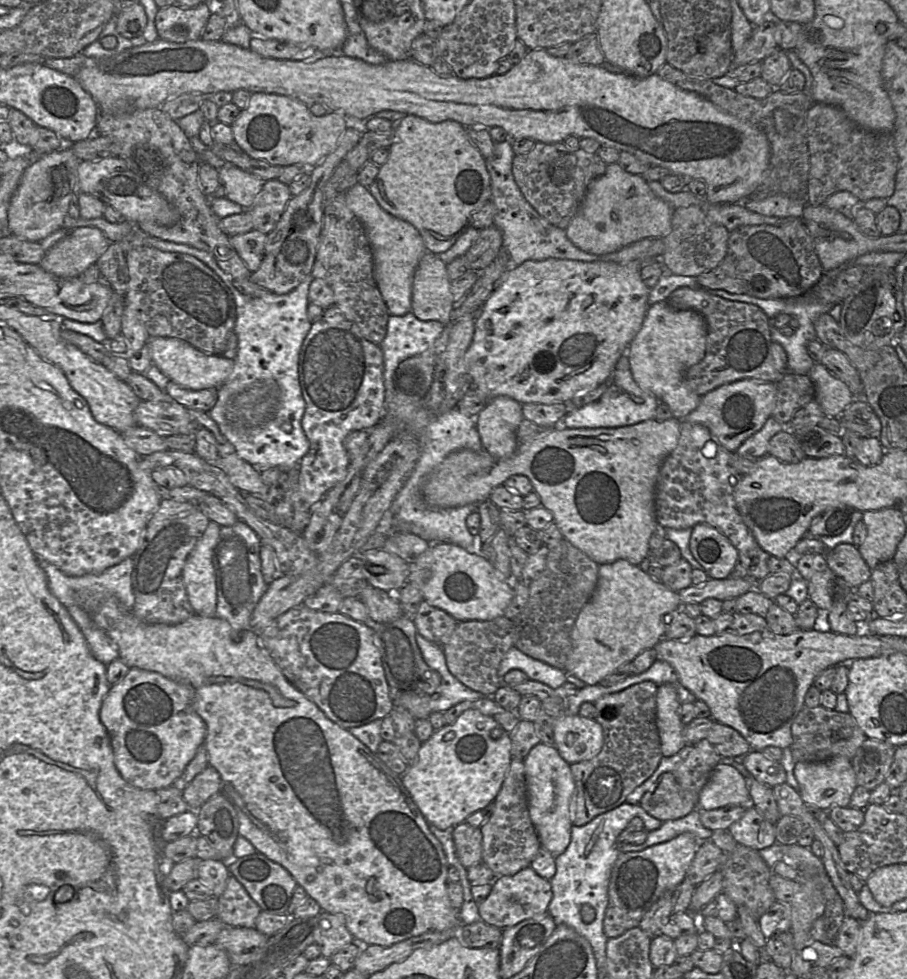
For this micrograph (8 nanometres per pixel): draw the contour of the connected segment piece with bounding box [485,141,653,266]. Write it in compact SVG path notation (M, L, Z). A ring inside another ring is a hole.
M511 141L494 142L493 156L485 160L491 179L490 201L493 202L496 207L493 224L502 233L502 251L507 254L510 266L519 266L528 260L542 261L548 258L583 262L604 261L618 264L626 264L634 260L639 260L644 263L648 262L645 261L646 251L650 247L653 238L644 238L616 252L603 255L589 254L577 248L568 239L564 229L549 223L527 202L517 186L512 173L512 161L514 156Z

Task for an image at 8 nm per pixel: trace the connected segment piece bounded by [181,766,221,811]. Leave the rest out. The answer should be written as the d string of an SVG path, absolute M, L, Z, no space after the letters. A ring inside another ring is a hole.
M207 766L187 784L181 794L188 809L196 811L219 792L221 792L220 775L213 767Z

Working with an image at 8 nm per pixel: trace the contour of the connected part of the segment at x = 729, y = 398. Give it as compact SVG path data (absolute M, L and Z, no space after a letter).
M742 379L724 384L701 397L700 404L685 419L702 424L729 451L735 452L750 436L758 432L772 416L777 395L777 383Z

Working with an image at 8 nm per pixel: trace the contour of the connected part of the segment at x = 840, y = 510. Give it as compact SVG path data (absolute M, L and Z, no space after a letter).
M838 505L815 516L809 526L808 536L837 536L851 523L854 507Z

